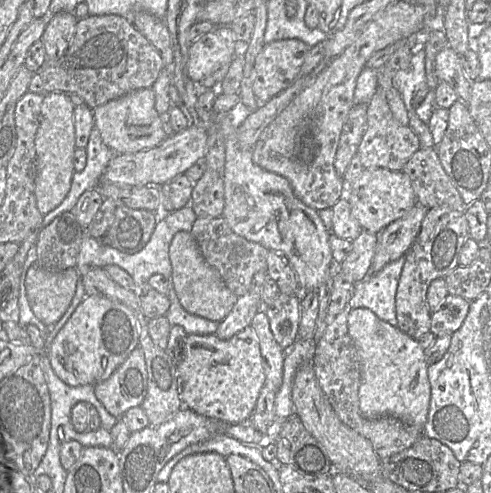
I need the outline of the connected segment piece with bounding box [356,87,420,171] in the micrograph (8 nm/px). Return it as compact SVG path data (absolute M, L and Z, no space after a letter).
M377 88L367 109L367 128L359 144L356 155L365 169L385 168L401 171L410 157L420 148L420 141L414 131L407 125L400 124L392 114L386 95Z

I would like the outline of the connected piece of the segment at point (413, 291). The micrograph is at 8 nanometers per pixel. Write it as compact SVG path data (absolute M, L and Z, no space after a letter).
M444 207L428 209L420 232L405 255L405 263L396 291L397 327L402 332L417 339L430 331L431 312L426 298L428 286L434 279L446 277L459 266L461 248L469 237L465 211Z

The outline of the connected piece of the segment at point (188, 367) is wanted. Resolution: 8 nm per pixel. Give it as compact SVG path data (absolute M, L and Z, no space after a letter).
M247 326L228 340L221 340L215 334L187 335L183 358L177 365L177 378L177 391L187 408L230 425L248 421L266 382L256 332Z

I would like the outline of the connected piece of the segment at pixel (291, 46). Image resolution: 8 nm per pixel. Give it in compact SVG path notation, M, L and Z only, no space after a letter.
M283 39L264 44L255 60L253 92L259 103L266 103L287 89L299 77L310 47L299 39Z

